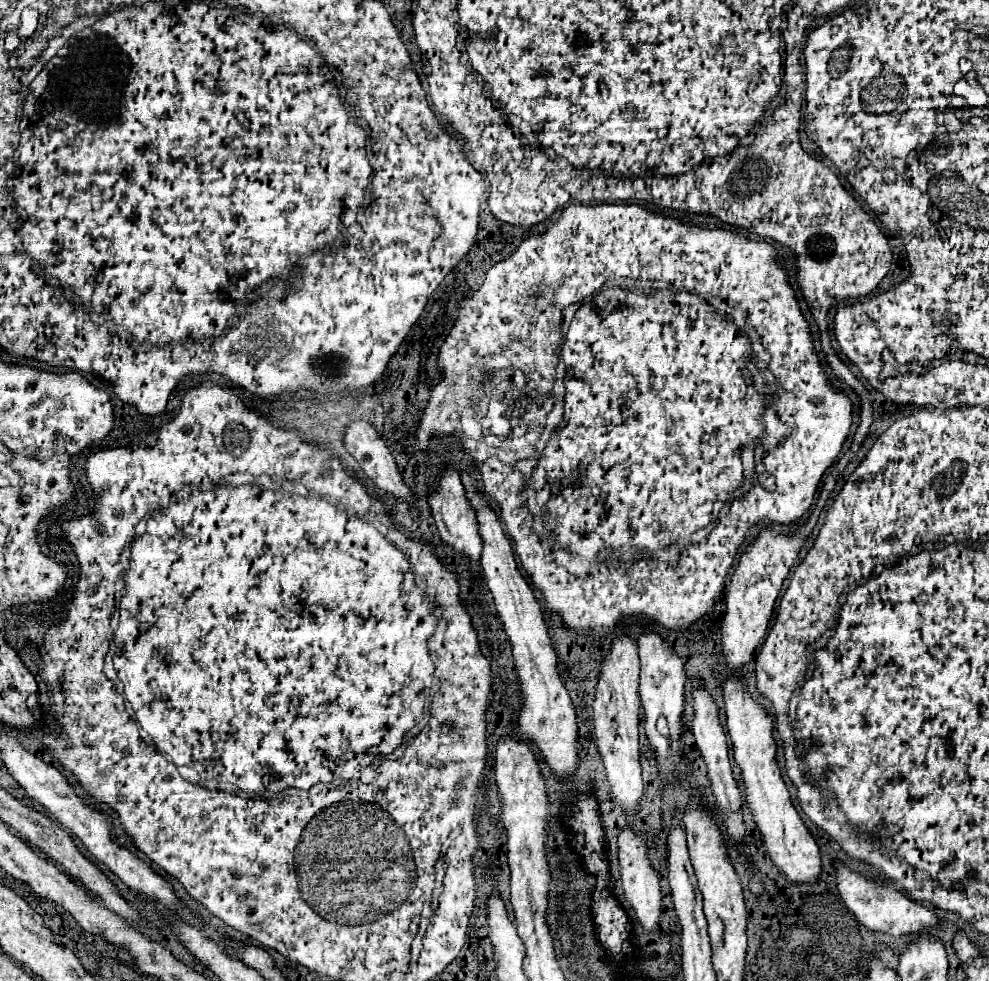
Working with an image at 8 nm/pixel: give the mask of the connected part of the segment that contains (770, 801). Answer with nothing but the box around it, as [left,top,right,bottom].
[724,678,822,884]

